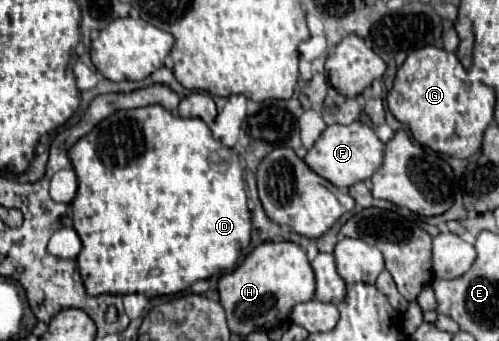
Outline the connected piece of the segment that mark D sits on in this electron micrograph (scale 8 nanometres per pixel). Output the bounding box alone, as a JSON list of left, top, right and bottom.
[69,105,251,297]

